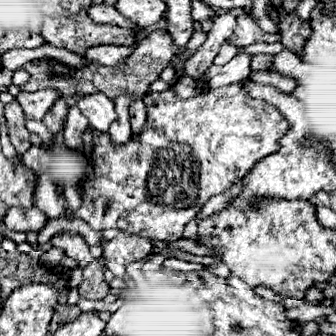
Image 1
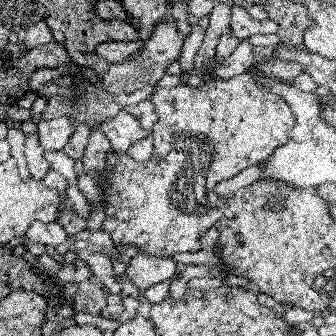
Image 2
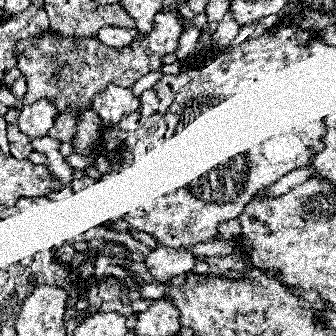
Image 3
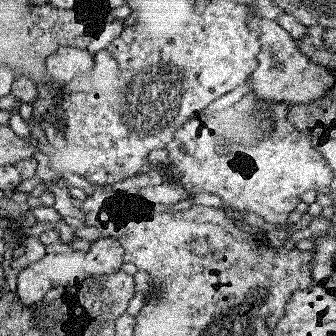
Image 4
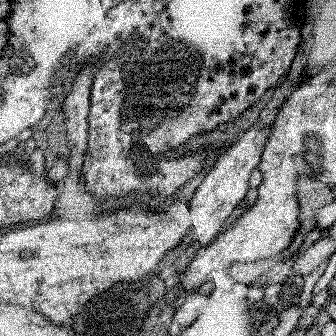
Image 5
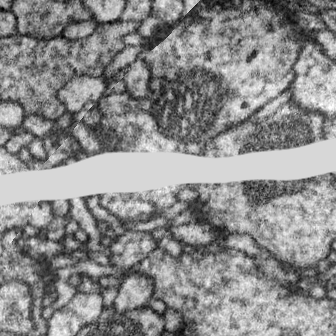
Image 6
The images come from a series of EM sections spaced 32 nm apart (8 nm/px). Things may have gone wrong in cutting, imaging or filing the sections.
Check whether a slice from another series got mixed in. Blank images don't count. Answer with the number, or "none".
5

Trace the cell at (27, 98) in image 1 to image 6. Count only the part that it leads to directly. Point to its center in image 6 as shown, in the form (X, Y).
(8, 114)

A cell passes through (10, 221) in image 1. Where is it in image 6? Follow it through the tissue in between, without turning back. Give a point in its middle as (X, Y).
(39, 215)

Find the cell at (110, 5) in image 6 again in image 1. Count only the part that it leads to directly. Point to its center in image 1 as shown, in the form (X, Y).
(144, 11)

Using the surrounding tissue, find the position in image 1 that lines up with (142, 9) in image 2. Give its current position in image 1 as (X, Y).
(135, 14)

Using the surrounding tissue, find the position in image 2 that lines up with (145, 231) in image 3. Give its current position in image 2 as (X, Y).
(125, 244)

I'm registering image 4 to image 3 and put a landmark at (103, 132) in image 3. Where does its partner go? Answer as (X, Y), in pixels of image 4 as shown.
(57, 90)

